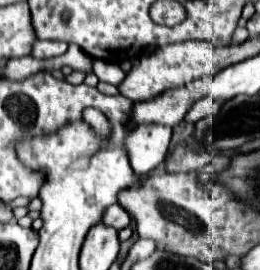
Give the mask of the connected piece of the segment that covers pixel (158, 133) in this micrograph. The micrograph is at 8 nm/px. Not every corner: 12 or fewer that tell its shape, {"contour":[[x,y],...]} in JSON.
{"contour":[[149,123],[125,139],[133,171],[143,177],[159,167],[171,129]]}

